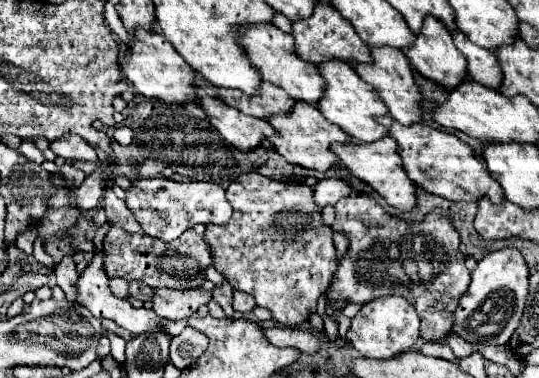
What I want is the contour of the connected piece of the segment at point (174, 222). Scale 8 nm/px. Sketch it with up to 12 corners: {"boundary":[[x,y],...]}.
{"boundary":[[178,181],[178,193],[128,193],[146,235],[170,243],[198,223],[226,223],[224,189]]}

